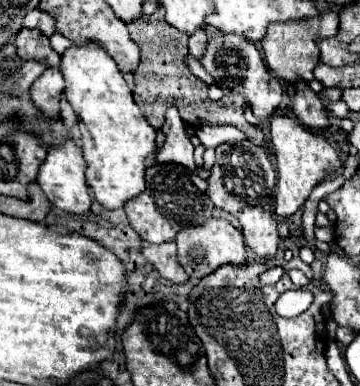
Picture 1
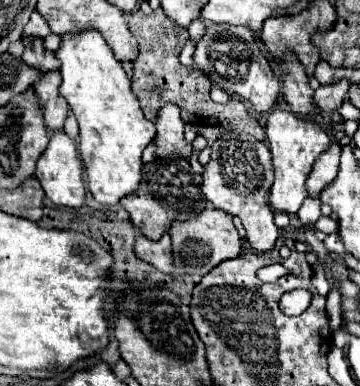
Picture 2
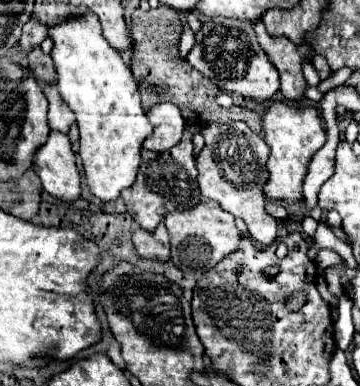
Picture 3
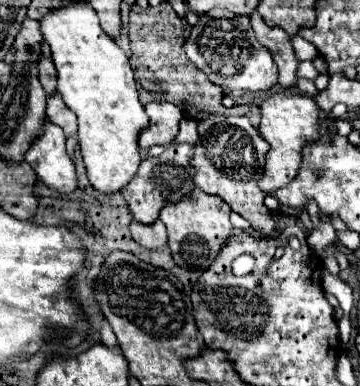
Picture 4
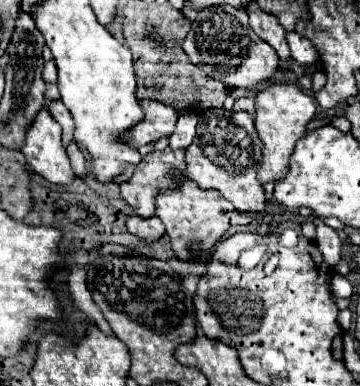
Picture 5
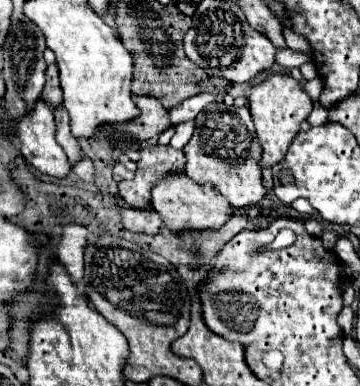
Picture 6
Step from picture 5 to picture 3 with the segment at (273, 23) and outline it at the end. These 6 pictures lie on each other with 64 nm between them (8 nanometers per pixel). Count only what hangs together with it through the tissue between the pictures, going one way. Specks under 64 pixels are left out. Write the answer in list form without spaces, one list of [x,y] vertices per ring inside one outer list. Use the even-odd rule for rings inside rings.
[[[262,22],[254,24],[256,38],[262,50],[268,54],[270,62],[280,72],[280,92],[288,102],[302,102],[306,92],[306,80],[302,74],[302,56],[298,48],[286,38],[270,38]]]

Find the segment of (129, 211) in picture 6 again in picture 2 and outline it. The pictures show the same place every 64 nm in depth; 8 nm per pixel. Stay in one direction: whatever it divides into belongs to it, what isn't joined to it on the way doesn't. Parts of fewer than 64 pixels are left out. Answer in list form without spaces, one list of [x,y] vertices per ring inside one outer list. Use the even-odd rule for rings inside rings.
[[[142,236],[136,238],[136,256],[150,262],[164,274],[174,272],[174,260],[172,260],[172,242],[170,236],[162,236],[160,240],[144,240]]]

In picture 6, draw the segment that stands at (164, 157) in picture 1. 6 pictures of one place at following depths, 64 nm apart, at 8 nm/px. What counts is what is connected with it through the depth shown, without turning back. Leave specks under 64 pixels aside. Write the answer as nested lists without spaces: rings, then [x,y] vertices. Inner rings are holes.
[[[134,96],[136,100],[136,106],[140,108],[140,116],[136,120],[130,120],[128,124],[114,124],[114,126],[108,126],[108,128],[100,128],[96,140],[92,140],[92,150],[94,154],[110,168],[114,168],[114,164],[118,162],[120,156],[128,154],[130,150],[138,150],[142,142],[162,134],[164,130],[172,128],[172,122],[170,122],[170,116],[168,116],[168,110],[160,104],[160,100],[156,98],[148,98],[148,96]]]

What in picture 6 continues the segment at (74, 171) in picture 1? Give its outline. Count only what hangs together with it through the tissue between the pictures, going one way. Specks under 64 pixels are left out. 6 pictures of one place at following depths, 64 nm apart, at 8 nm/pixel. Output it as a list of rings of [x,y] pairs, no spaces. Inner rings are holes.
[[[40,100],[36,108],[18,122],[20,152],[38,172],[62,180],[70,176],[70,162],[54,136],[56,124],[52,108]]]

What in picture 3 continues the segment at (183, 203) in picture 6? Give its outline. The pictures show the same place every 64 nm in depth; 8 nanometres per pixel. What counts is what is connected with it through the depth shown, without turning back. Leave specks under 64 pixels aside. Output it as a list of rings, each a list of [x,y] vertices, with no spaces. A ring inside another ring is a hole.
[[[202,200],[196,208],[190,208],[188,212],[172,212],[172,216],[166,216],[164,224],[170,232],[172,262],[178,270],[188,274],[202,274],[214,268],[224,256],[232,254],[240,242],[240,234],[234,226],[234,216],[224,212],[220,204],[212,200]]]

